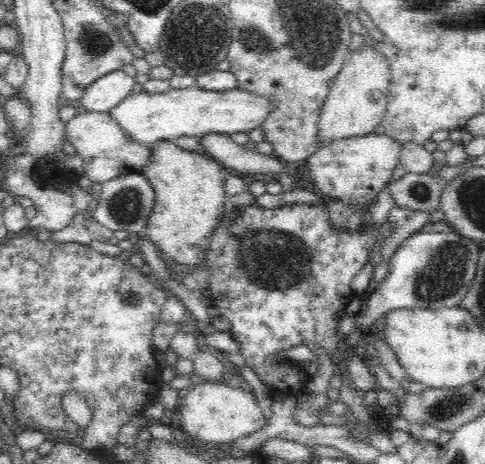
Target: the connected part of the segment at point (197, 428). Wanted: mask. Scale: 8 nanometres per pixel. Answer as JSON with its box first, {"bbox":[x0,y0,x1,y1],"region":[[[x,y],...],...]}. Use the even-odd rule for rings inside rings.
{"bbox":[176,380,266,446],"region":[[[205,380],[201,384],[194,385],[194,388],[190,391],[181,392],[176,406],[179,414],[180,429],[191,439],[207,443],[211,446],[232,443],[234,440],[242,439],[253,432],[261,430],[266,425],[265,417],[255,400],[253,391],[245,385],[236,387],[218,381]]]}

